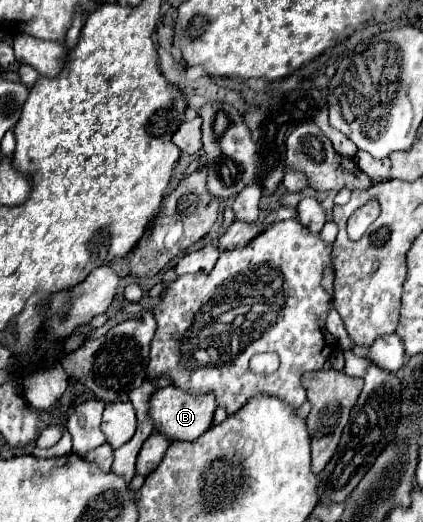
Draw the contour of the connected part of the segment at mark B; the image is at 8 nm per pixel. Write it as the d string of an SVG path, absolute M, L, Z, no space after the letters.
M167 386L167 388L159 388L149 402L149 416L155 424L155 430L163 432L167 438L171 440L195 440L199 438L213 422L213 412L217 408L215 396L213 394L201 394L201 396L193 396L177 386Z

